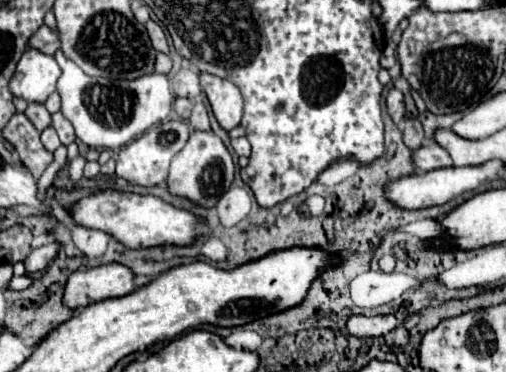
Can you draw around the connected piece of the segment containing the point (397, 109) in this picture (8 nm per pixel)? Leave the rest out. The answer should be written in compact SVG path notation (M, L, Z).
M391 88L389 94L387 94L385 104L387 104L387 112L389 112L389 116L391 116L393 122L397 124L397 122L403 118L403 114L405 114L405 104L403 104L403 94L401 94L401 90Z

